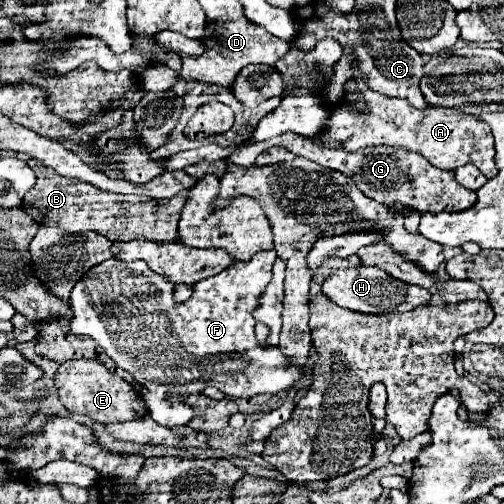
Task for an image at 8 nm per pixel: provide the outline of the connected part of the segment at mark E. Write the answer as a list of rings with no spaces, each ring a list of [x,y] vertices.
[[[93,371],[93,373],[57,373],[55,385],[59,391],[59,401],[69,413],[85,415],[95,423],[121,423],[131,419],[143,419],[149,415],[145,399],[113,371]]]

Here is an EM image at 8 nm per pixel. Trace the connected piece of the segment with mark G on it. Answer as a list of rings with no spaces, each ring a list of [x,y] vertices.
[[[279,135],[279,137],[267,139],[267,141],[257,141],[257,143],[239,147],[231,155],[231,161],[237,165],[243,165],[243,167],[249,167],[249,165],[253,165],[253,161],[259,153],[263,153],[265,149],[269,149],[273,145],[285,145],[295,155],[307,157],[323,167],[341,171],[343,175],[349,175],[367,197],[371,197],[379,203],[385,203],[385,205],[399,201],[411,211],[439,213],[439,211],[463,211],[463,209],[469,209],[477,201],[477,193],[459,185],[451,171],[441,171],[441,169],[429,165],[421,155],[409,155],[405,149],[393,149],[393,147],[385,147],[385,145],[367,147],[367,149],[349,153],[341,147],[339,149],[321,149],[313,137],[305,139],[299,135]]]

